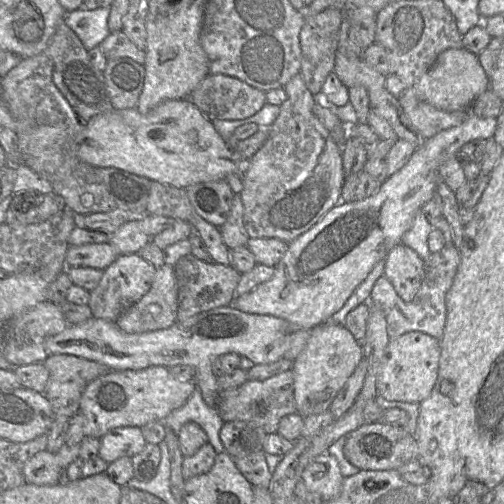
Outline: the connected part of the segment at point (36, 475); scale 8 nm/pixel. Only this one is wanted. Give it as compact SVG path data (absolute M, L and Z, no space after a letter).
M41 451L29 458L23 468L26 483L42 486L54 485L63 481L62 470L57 455Z

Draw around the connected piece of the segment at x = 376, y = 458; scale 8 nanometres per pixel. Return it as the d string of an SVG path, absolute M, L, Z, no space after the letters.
M374 422L363 424L346 435L343 454L350 464L360 470L397 470L419 457L419 446L415 435L412 436L402 427Z

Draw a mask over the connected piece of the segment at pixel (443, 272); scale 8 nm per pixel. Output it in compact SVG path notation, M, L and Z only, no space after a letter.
M455 245L444 246L436 253L431 253L425 260L425 277L411 302L405 302L396 293L390 281L382 275L375 282L370 294L369 304L381 309L385 315L386 329L389 340L400 335L419 331L440 340L446 323L446 294L450 289L460 264L459 249Z

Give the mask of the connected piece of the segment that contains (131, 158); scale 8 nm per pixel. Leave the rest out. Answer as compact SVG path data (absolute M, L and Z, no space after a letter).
M178 99L178 100L165 100L155 106L146 114L141 114L137 108L113 110L111 112L102 113L94 116L81 132L81 143L78 146L77 156L78 158L87 164L101 168L116 168L128 173L147 178L151 181L155 181L164 185L174 186L176 188L184 188L202 182L217 181L226 179L226 177L233 172L246 173L248 169L249 160L242 160L239 154L234 150L233 143L226 142L220 134L216 131L212 121L208 119L200 109L192 103L190 99Z

